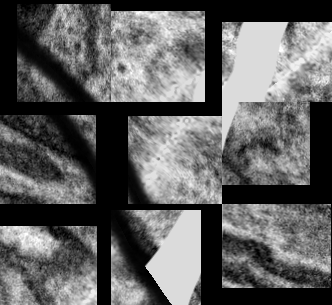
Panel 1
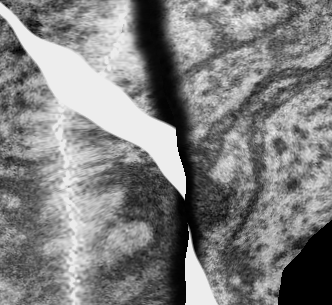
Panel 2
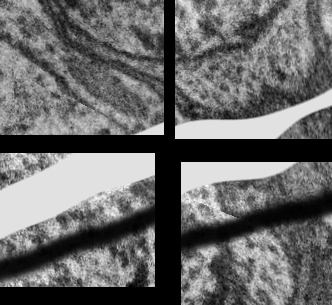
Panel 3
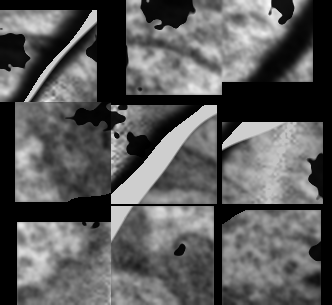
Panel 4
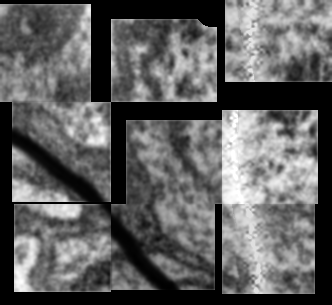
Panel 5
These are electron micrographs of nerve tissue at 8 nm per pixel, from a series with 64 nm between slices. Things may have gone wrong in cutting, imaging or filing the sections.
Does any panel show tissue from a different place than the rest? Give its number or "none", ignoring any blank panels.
none

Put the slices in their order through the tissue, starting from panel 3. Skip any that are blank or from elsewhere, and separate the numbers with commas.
3, 4, 2, 5, 1

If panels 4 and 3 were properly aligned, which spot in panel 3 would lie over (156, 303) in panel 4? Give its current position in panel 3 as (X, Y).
(266, 266)

